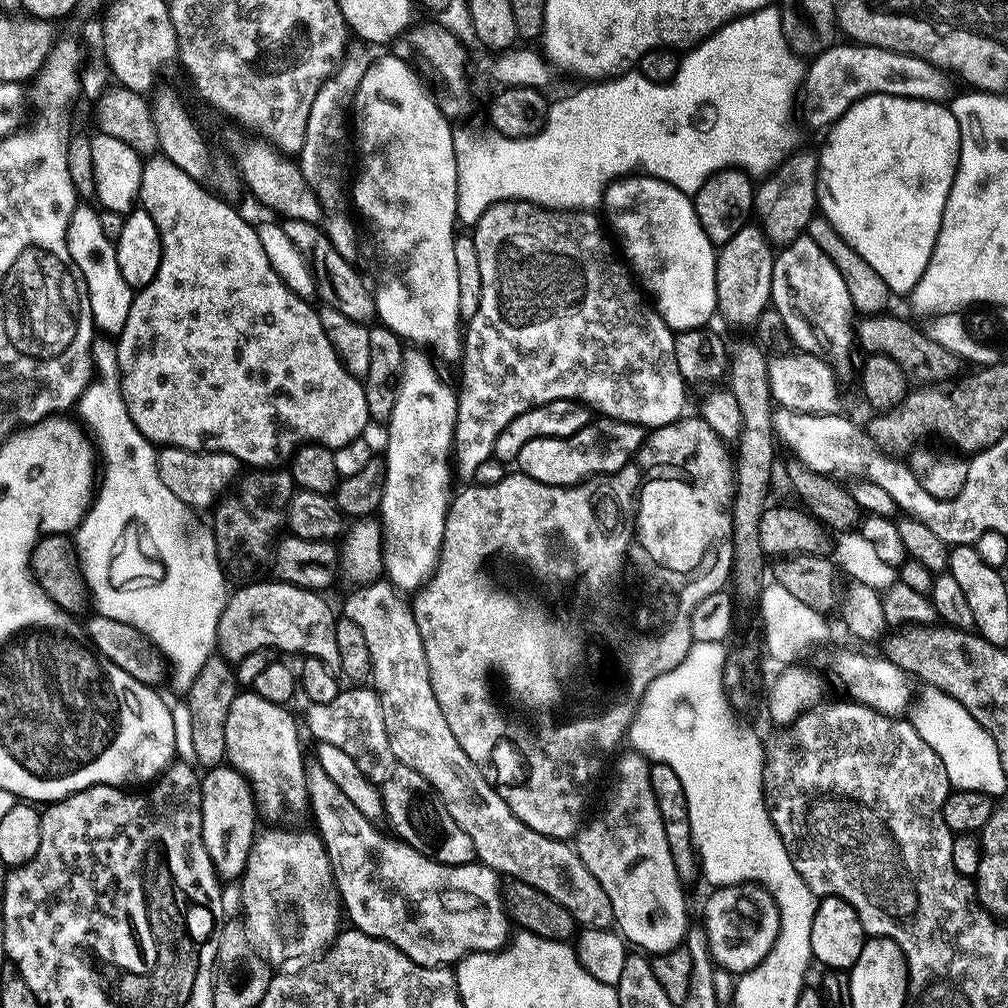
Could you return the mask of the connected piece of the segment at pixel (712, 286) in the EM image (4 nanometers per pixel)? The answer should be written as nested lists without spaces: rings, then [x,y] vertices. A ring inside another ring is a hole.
[[[629,174],[613,180],[608,185],[608,189],[604,191],[603,208],[606,220],[608,215],[607,223],[610,228],[612,223],[611,231],[614,236],[616,231],[615,239],[618,244],[620,239],[619,247],[622,249],[627,267],[642,281],[643,291],[654,301],[656,312],[664,319],[666,326],[671,328],[673,333],[705,327],[709,323],[708,319],[712,315],[715,317],[718,312],[716,306],[717,249],[710,242],[710,238],[706,238],[706,230],[702,230],[702,222],[698,222],[693,197],[658,179],[657,176]]]

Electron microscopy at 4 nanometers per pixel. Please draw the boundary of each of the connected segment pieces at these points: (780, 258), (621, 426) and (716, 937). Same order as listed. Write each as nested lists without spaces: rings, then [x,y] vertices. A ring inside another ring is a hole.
[[[807,234],[781,247],[775,253],[772,262],[770,304],[778,310],[778,314],[782,314],[782,322],[786,322],[786,330],[799,351],[822,353],[824,359],[840,374],[851,366],[852,348],[854,349],[854,309],[850,302],[850,293],[846,291],[846,282],[842,282],[842,274],[838,274],[834,262],[830,262],[826,254],[822,254],[822,246],[818,246],[818,242],[814,242]]]
[[[596,418],[578,430],[578,434],[566,438],[534,438],[534,442],[526,442],[526,446],[518,450],[514,464],[519,472],[536,482],[577,484],[590,476],[622,470],[622,466],[629,464],[633,454],[644,445],[645,435],[645,429],[638,424]]]
[[[726,884],[715,889],[716,892],[704,904],[702,927],[708,939],[709,954],[721,969],[731,974],[741,974],[758,966],[770,952],[780,928],[780,911],[774,898],[759,884]],[[744,908],[752,908],[752,920]]]

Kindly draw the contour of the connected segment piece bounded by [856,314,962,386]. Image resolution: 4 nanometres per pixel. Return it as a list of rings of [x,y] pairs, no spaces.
[[[878,314],[874,317],[863,317],[856,326],[856,342],[871,354],[886,354],[892,358],[911,383],[918,386],[934,386],[947,383],[962,367],[961,360],[948,348],[930,338],[925,329],[919,328],[910,321],[889,314]]]

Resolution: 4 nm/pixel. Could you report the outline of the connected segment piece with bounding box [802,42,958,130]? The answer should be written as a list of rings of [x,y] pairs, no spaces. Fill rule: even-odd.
[[[855,42],[833,43],[823,52],[817,52],[813,64],[806,68],[802,85],[802,112],[816,128],[827,129],[854,102],[874,94],[890,94],[902,98],[918,98],[919,100],[951,101],[957,95],[958,87],[951,80],[945,69],[921,56],[902,54],[894,50],[886,50],[869,44]]]

